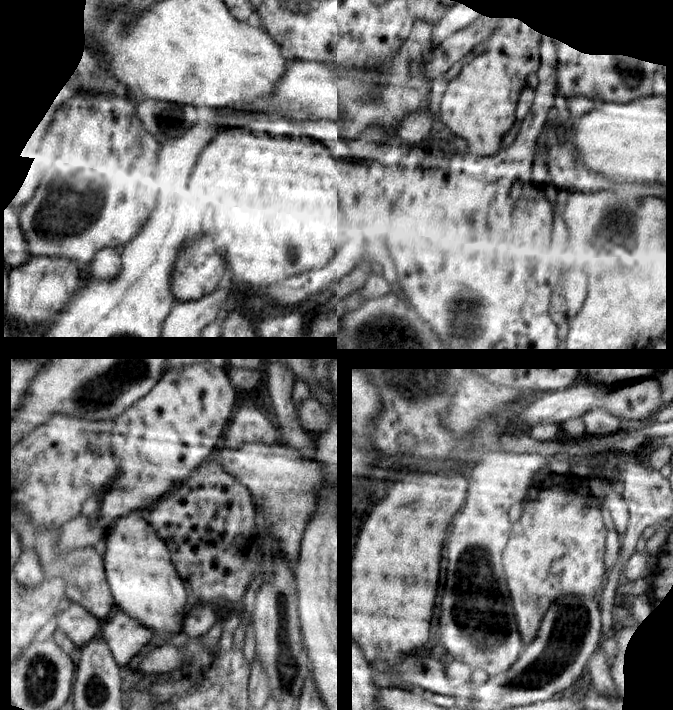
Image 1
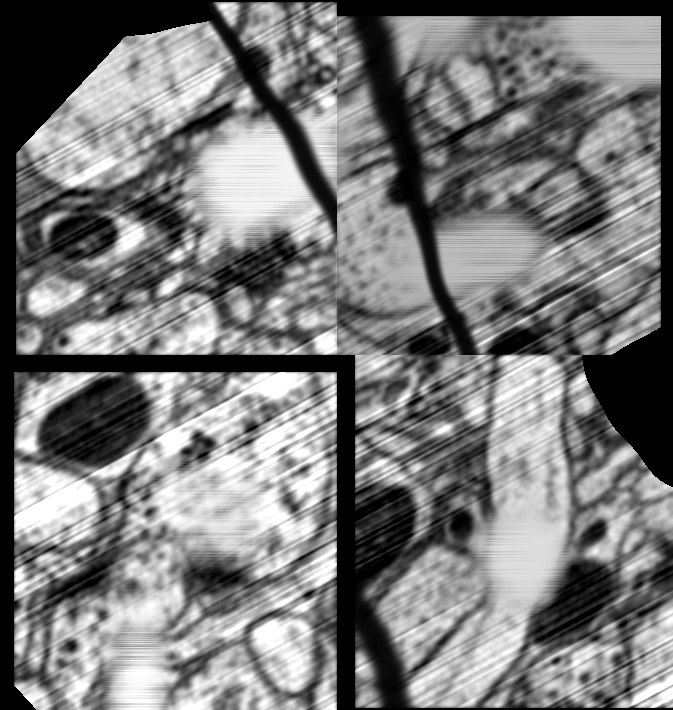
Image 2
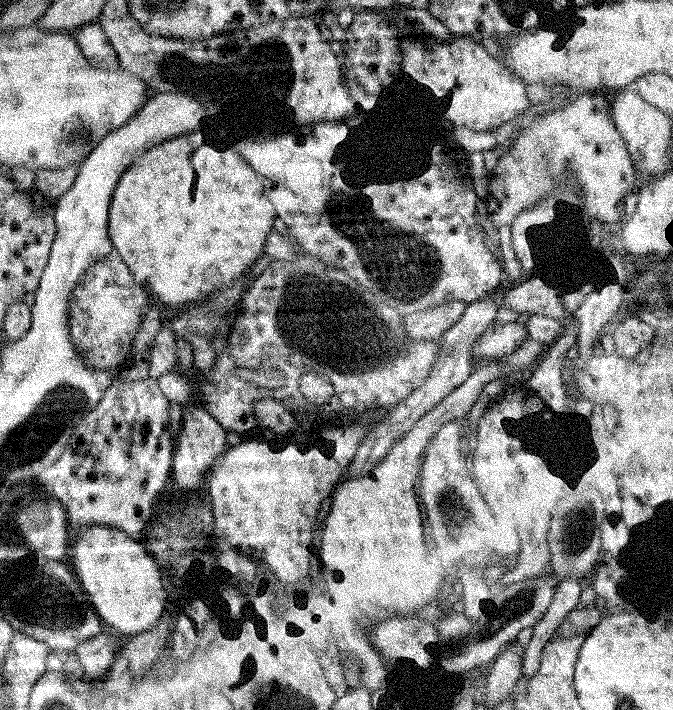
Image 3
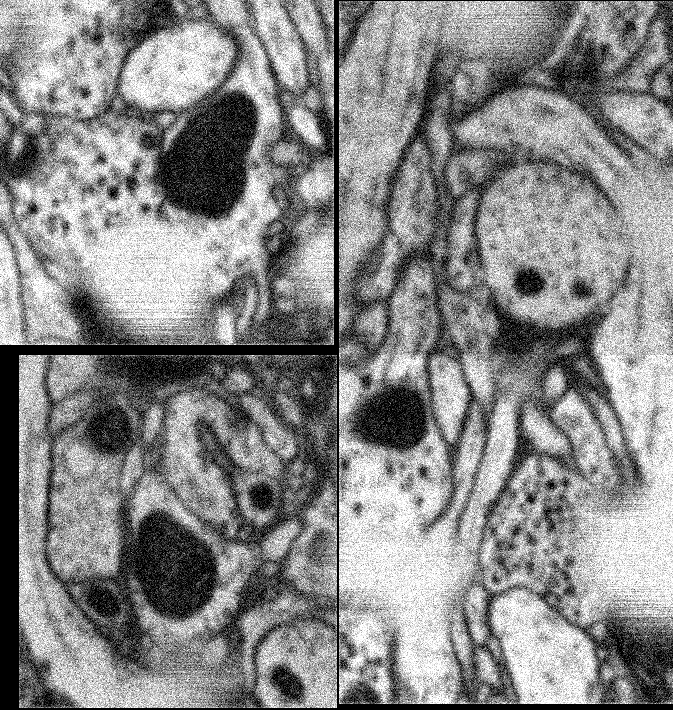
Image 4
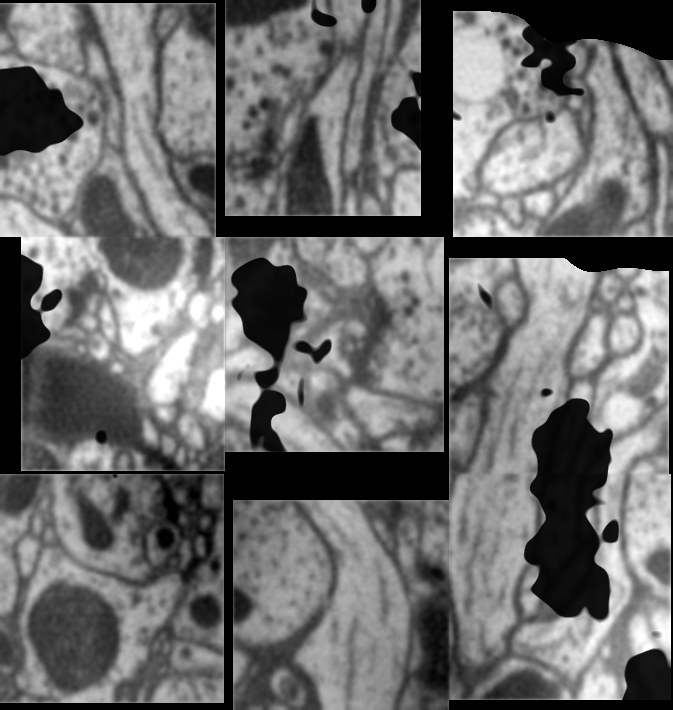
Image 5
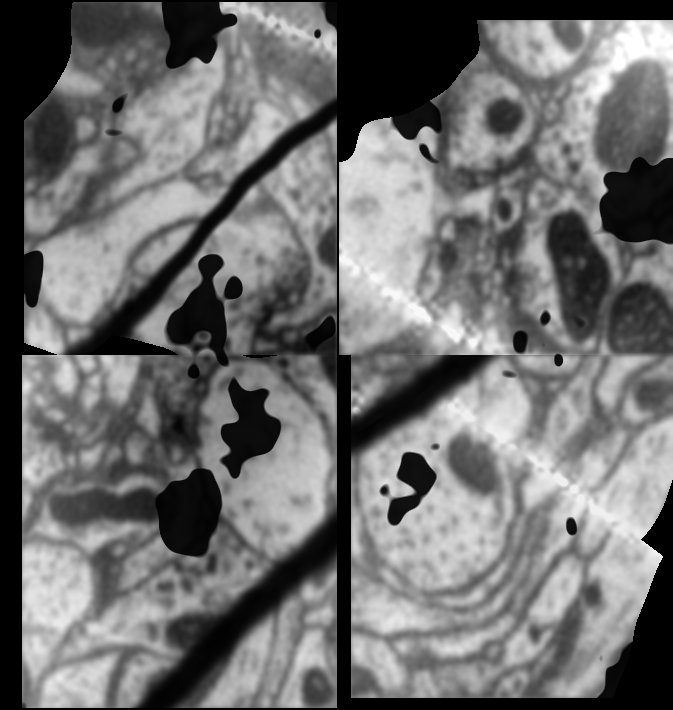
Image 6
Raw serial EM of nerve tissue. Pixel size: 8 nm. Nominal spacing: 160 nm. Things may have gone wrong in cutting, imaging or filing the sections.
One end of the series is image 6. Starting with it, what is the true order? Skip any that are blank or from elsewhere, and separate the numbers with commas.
6, 5, 4, 2, 1, 3

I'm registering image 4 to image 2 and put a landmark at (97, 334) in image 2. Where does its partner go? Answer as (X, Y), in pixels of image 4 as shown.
(266, 207)

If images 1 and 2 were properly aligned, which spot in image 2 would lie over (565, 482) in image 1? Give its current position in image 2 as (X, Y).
(285, 240)

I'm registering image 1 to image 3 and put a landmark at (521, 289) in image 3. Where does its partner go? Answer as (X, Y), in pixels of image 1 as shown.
(601, 387)

